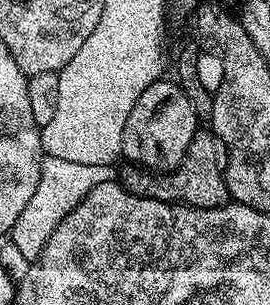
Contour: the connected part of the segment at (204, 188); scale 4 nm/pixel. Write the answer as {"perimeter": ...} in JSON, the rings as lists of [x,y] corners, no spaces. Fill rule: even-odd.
{"perimeter":[[[199,128],[189,146],[189,155],[176,170],[158,176],[144,168],[129,168],[119,181],[126,190],[144,198],[158,198],[160,202],[180,200],[184,205],[195,208],[215,208],[230,201],[225,183],[225,151],[212,129]]]}

